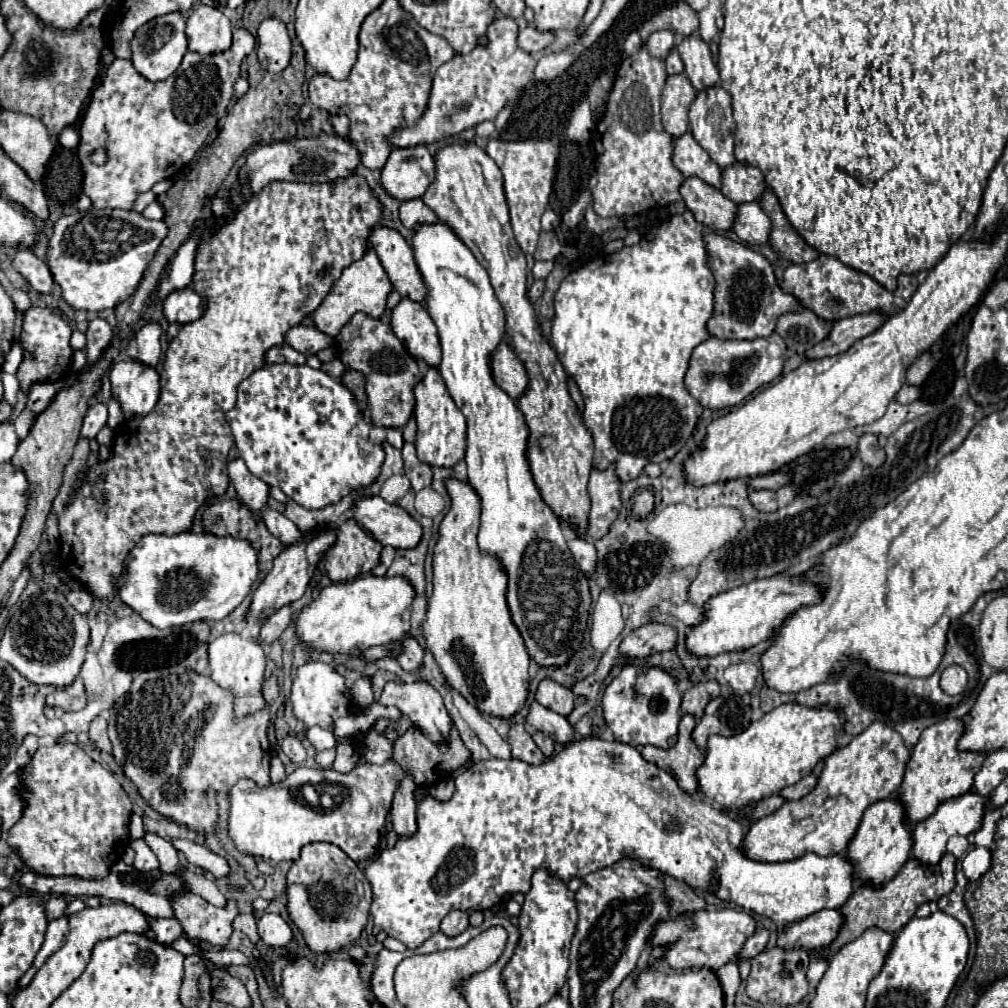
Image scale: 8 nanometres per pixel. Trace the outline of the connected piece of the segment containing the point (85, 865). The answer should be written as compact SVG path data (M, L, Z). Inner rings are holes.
M58 741L50 747L40 747L30 763L18 769L20 789L26 799L26 807L16 825L8 831L8 847L24 861L26 867L40 875L62 877L74 875L82 879L102 879L106 877L110 865L122 859L126 847L130 845L130 815L132 803L118 783L118 779L96 763L84 749L76 743Z

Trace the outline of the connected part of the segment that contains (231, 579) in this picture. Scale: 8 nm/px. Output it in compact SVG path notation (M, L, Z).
M192 531L178 535L144 535L126 557L126 569L122 573L118 595L144 621L158 629L168 629L192 621L224 619L250 593L256 575L258 575L256 549L248 541Z

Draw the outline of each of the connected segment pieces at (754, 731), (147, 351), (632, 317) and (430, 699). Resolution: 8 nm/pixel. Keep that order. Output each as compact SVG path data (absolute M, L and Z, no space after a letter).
M792 701L764 713L762 719L752 721L734 737L714 735L708 739L706 759L696 771L700 791L704 797L732 811L774 795L782 787L794 785L810 775L818 761L838 751L838 737L842 735L844 721L842 707L806 707Z
M146 323L128 343L128 357L132 361L142 361L142 365L156 367L160 359L160 335L158 323Z
M684 211L682 215L674 215L668 223L660 225L658 229L654 229L652 233L644 235L640 239L638 245L632 245L632 247L622 247L620 251L612 253L612 255L604 255L604 257L598 257L574 271L568 273L568 277L560 283L560 289L556 291L554 295L554 317L552 317L552 345L558 353L558 359L562 361L564 365L564 371L576 381L582 397L584 397L584 413L582 413L582 419L584 419L584 425L586 429L592 433L594 437L594 467L598 469L606 469L612 461L616 461L616 473L618 477L626 483L626 481L632 481L636 479L642 469L646 467L648 461L654 461L654 463L662 463L662 461L668 461L670 457L674 457L674 453L678 453L686 439L692 435L696 423L698 423L698 417L702 413L702 405L698 405L698 401L694 401L694 397L690 397L690 393L686 391L684 387L684 375L686 375L686 367L688 367L688 359L692 355L692 349L706 341L710 335L706 331L706 321L710 319L712 315L712 301L714 301L714 277L708 269L708 255L706 255L706 249L704 249L704 227L694 219L694 215L690 211Z
M388 681L380 695L382 705L396 705L416 723L432 741L440 743L448 737L450 717L442 695L428 681Z

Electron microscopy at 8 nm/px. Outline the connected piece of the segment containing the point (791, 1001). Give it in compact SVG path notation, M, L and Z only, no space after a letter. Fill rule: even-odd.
M784 949L784 961L752 961L752 969L746 979L746 995L760 1003L772 1003L780 1007L796 1005L808 993L806 969L808 953L804 949Z

